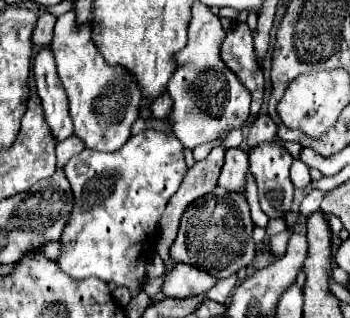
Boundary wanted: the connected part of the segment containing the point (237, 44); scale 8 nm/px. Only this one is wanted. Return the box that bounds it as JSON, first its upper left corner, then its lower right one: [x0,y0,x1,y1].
[220,21,264,119]

